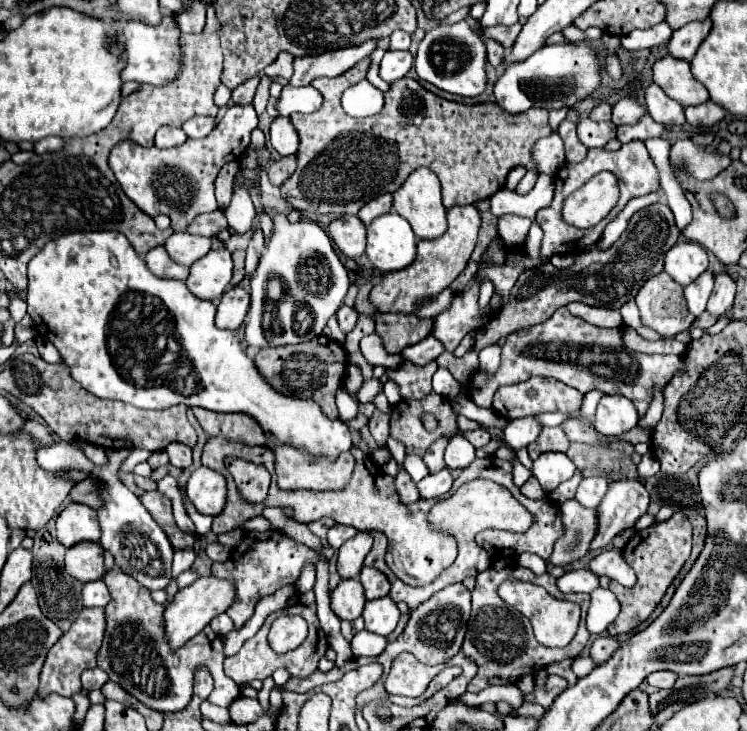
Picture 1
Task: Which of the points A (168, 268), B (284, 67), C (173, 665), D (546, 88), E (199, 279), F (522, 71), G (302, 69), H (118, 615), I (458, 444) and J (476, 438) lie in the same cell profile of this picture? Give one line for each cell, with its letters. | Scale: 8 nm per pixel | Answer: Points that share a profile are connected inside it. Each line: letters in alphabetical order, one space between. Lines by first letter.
A
B
C H
D F
E
G
I
J

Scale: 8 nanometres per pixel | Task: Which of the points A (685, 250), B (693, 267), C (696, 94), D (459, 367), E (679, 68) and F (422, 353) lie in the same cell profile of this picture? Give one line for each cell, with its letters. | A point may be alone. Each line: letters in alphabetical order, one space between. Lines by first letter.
A B
C E
D
F

